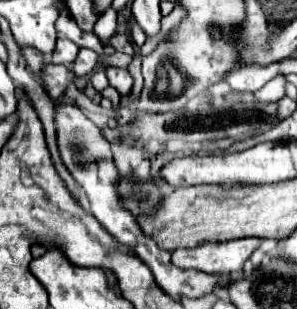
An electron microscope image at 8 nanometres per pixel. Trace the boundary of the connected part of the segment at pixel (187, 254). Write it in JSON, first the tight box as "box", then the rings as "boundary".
{"box":[171,239,261,275],"boundary":[[[233,239],[223,243],[199,243],[193,249],[173,249],[171,263],[179,269],[197,269],[209,275],[241,271],[261,239]]]}

